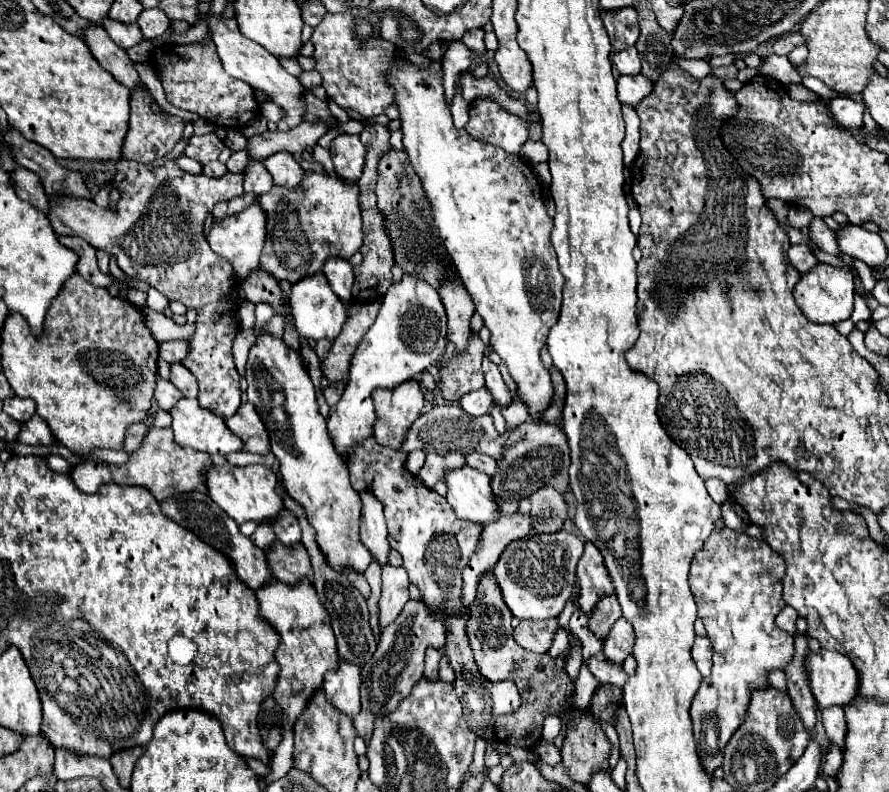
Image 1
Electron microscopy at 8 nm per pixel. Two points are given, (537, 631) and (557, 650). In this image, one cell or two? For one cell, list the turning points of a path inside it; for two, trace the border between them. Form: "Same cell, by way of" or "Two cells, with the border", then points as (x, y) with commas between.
Two cells, with the border (547, 653), (549, 649), (552, 647), (554, 635), (560, 627)

